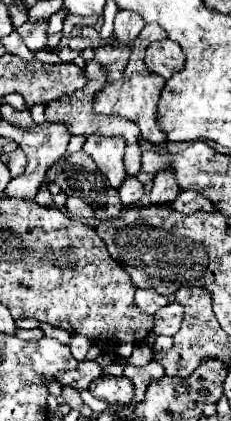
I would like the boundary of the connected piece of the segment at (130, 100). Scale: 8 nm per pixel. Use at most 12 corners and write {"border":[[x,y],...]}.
{"border":[[157,23],[134,39],[124,77],[94,99],[100,115],[132,119],[146,141],[166,143],[154,113],[166,79],[144,51],[167,38]]}

